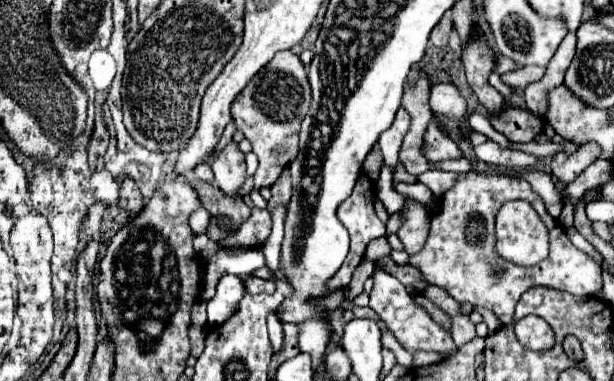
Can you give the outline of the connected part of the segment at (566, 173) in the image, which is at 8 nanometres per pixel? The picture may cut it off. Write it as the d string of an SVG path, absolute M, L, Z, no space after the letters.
M590 144L590 146L580 146L580 150L572 156L566 156L564 152L558 152L552 160L552 176L556 176L560 182L568 184L572 180L576 180L582 170L592 164L594 160L598 160L598 144Z

